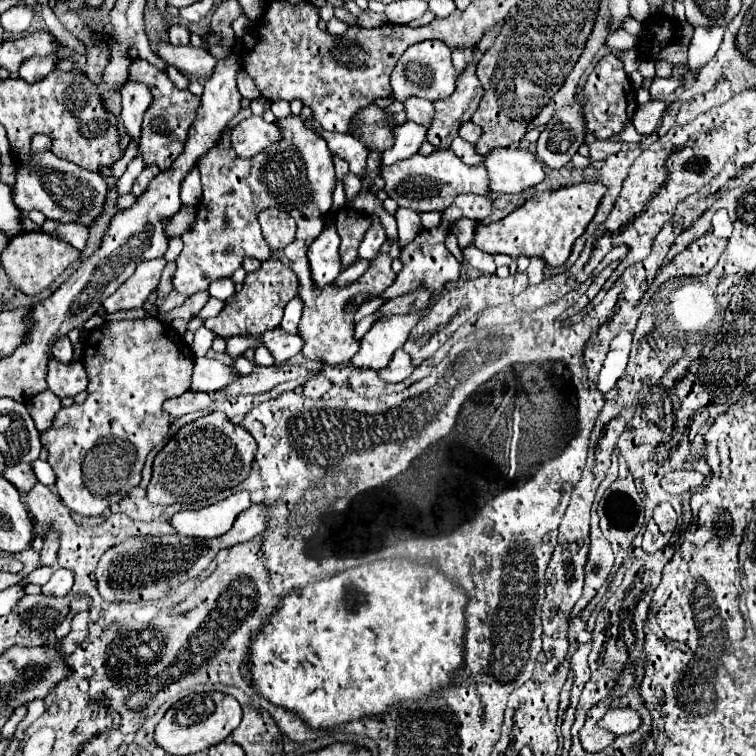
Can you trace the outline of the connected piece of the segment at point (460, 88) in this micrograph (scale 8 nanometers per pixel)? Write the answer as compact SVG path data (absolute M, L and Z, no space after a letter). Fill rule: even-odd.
M474 50L474 62L468 64L456 80L456 90L446 100L434 102L434 120L426 132L426 140L438 148L450 148L450 142L458 136L458 128L470 121L484 94L478 78L476 66L482 52Z

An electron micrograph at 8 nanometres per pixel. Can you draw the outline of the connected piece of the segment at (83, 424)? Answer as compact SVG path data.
M156 318L106 320L84 340L84 366L88 372L88 398L84 404L62 408L54 426L42 432L42 446L48 450L48 464L56 472L56 486L62 502L78 514L98 516L110 504L128 496L128 490L140 484L140 472L148 452L164 440L172 424L162 412L162 400L180 396L190 388L192 352L170 324Z

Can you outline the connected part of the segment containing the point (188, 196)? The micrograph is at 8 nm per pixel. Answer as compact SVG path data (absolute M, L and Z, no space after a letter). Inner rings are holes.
M194 166L186 180L182 180L182 192L180 192L180 200L182 204L198 204L200 202L200 172L198 166Z

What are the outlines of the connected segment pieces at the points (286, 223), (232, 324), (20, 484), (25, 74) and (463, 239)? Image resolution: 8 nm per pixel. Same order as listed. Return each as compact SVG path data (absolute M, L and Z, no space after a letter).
M268 208L262 210L260 216L260 226L262 226L262 234L264 240L270 246L284 246L292 242L292 236L296 232L296 222L290 214L278 210L278 208Z
M264 260L262 266L246 274L244 288L224 306L224 310L216 318L206 320L206 328L212 330L220 338L230 336L260 336L266 330L278 328L282 322L284 306L298 294L298 278L296 274L286 268L280 260Z
M30 464L6 466L6 468L2 470L2 476L4 476L8 482L12 482L18 492L30 492L30 488L34 488L34 484L36 484L36 476L34 476Z
M50 54L50 56L34 56L22 62L18 74L20 78L24 78L26 82L34 84L38 80L42 80L44 76L48 76L52 70L56 70L56 64L60 62L58 54Z
M460 218L458 222L454 222L452 224L452 228L450 228L450 232L458 238L458 246L464 250L464 248L468 248L470 244L472 244L472 236L474 236L474 224L476 222L472 222L472 220L468 220L468 218Z

